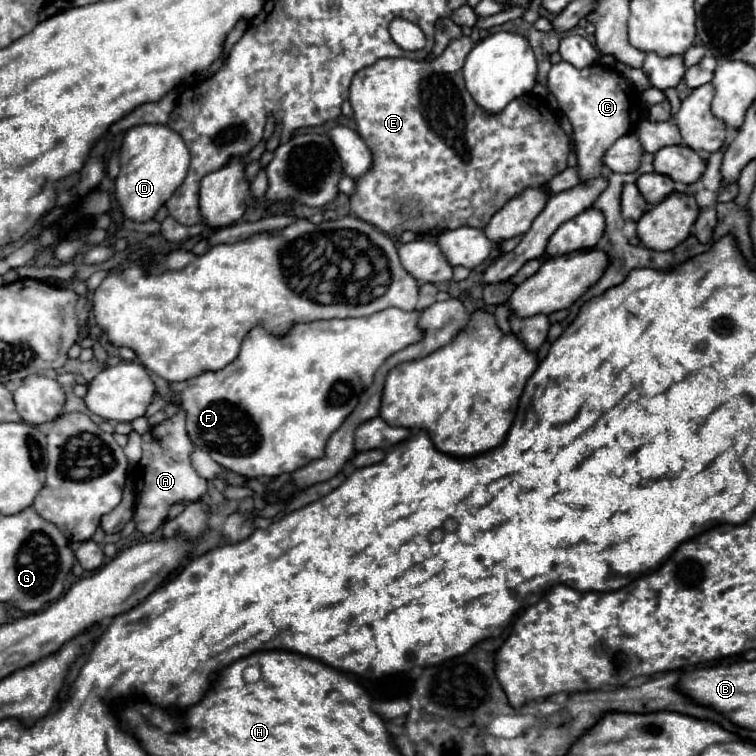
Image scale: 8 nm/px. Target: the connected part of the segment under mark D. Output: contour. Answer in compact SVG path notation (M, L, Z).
M144 124L134 126L122 144L120 150L120 176L116 178L116 200L126 218L134 222L148 222L154 218L160 206L170 198L170 194L178 188L178 182L186 178L186 170L190 164L190 154L178 134L168 126Z

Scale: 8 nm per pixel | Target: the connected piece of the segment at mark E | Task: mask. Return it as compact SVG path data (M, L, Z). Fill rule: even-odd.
M462 36L458 40L452 40L448 44L448 48L444 50L444 54L434 58L434 60L416 62L416 60L410 60L410 58L382 58L374 66L362 68L352 78L352 84L350 84L350 104L354 108L354 120L356 120L356 126L358 126L358 134L360 134L360 138L368 144L368 148L374 154L372 170L364 178L356 180L356 192L354 192L354 196L350 196L350 208L352 208L352 212L360 220L370 222L372 226L376 226L378 230L382 230L386 234L398 234L398 236L404 230L412 230L416 234L428 234L428 232L436 232L442 226L448 228L448 230L454 230L454 228L460 228L460 226L484 228L490 222L490 218L508 200L520 196L526 188L544 186L546 182L550 182L556 174L560 174L566 168L566 158L570 154L568 136L562 132L558 120L554 118L554 114L546 108L546 104L540 98L536 98L534 94L532 96L516 98L514 102L510 102L510 106L506 106L506 110L502 110L502 114L482 114L482 110L478 110L478 106L474 106L474 100L468 94L468 90L464 86L464 78L462 78L464 60L466 60L466 56L470 54L472 48L474 48L472 40L468 36Z

